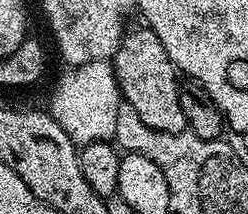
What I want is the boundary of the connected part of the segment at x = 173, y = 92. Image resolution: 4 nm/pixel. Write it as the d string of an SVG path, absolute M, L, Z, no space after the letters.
M139 25L136 31L128 30L113 56L113 66L122 98L133 105L133 109L137 109L137 117L141 117L141 121L145 121L149 129L165 133L187 130L185 113L181 113L179 100L181 79L175 66L169 61L169 53L165 53L165 45L161 45L157 33L153 33L146 25Z

